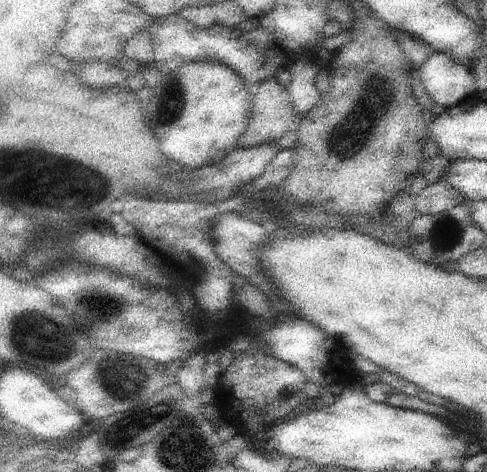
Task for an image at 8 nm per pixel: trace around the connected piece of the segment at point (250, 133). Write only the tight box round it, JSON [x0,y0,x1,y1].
[239,76,296,148]

